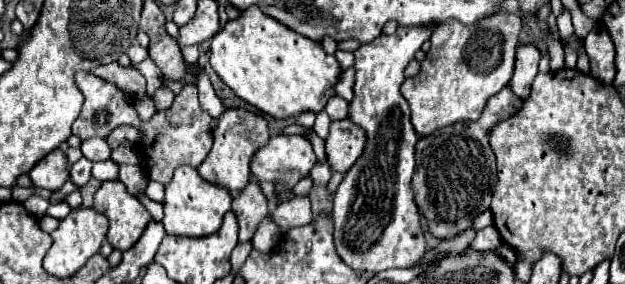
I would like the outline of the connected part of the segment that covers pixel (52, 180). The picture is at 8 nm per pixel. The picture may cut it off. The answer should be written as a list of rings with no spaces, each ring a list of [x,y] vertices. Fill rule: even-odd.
[[[54,149],[28,175],[30,175],[34,187],[48,189],[48,191],[58,191],[68,181],[68,175],[70,175],[68,159],[66,159],[64,151]]]

